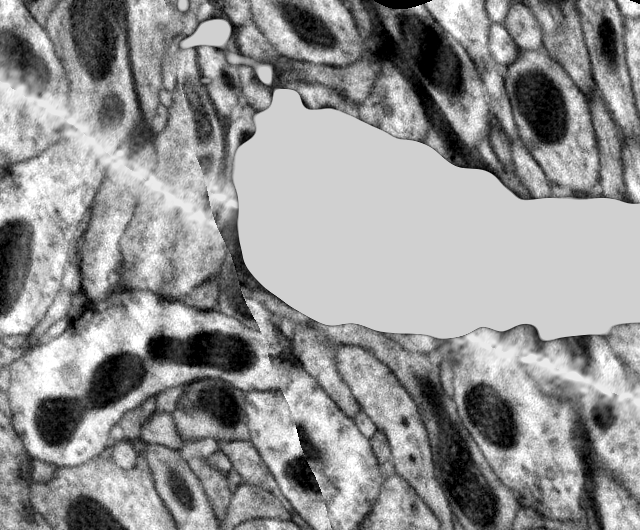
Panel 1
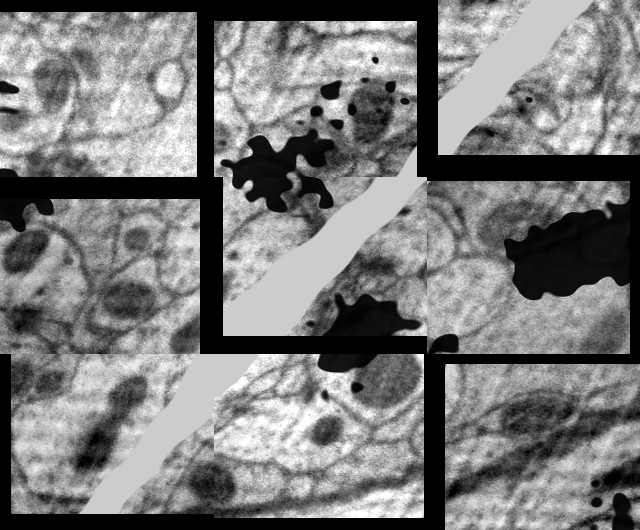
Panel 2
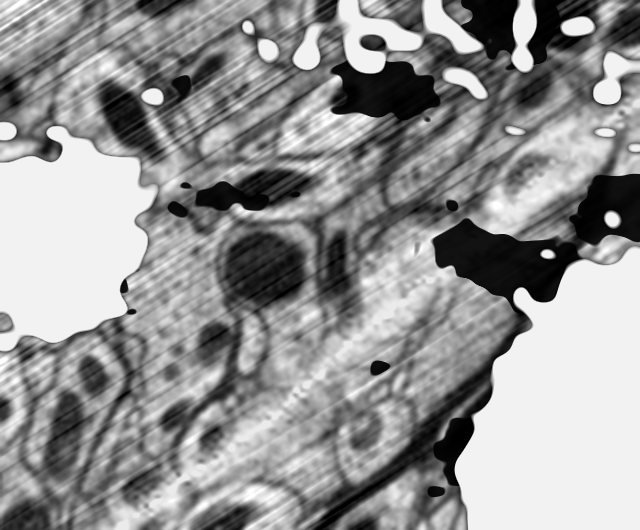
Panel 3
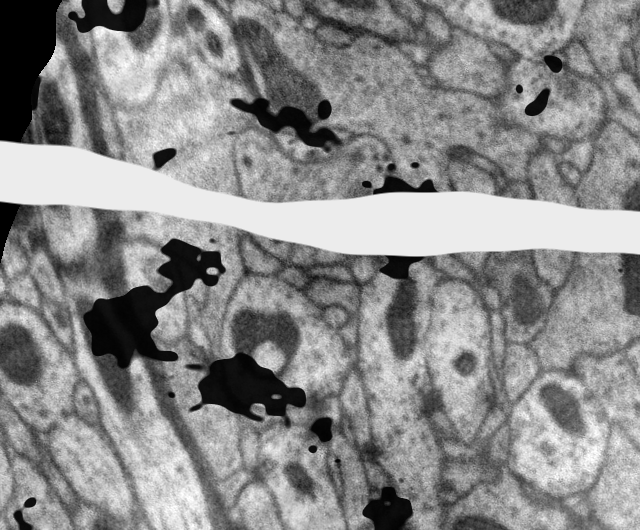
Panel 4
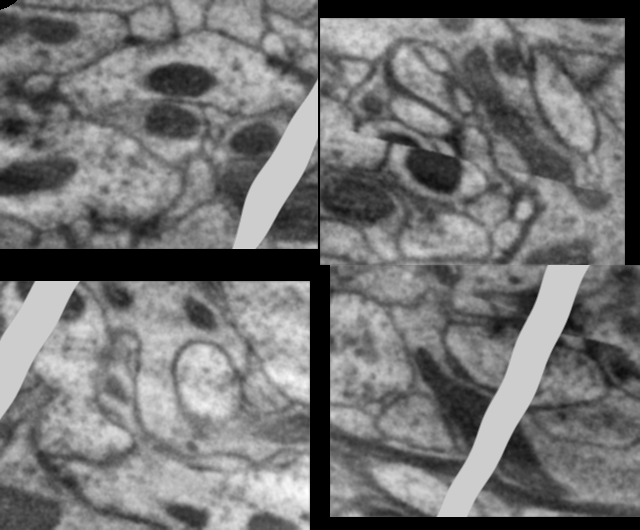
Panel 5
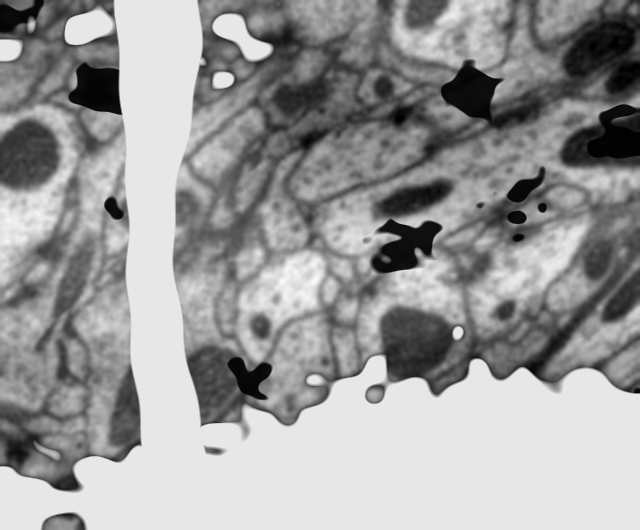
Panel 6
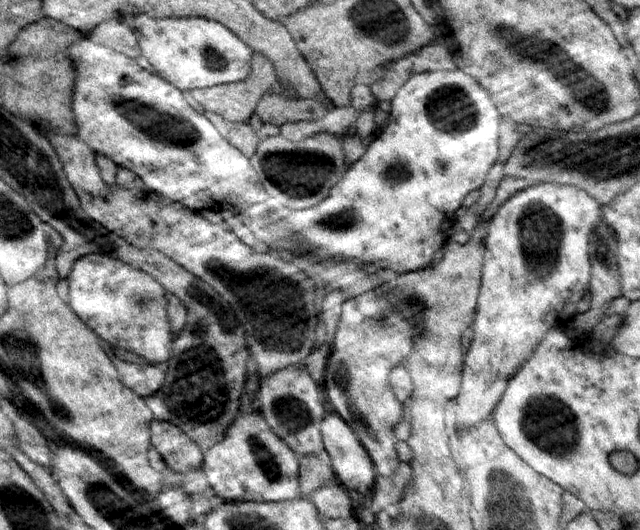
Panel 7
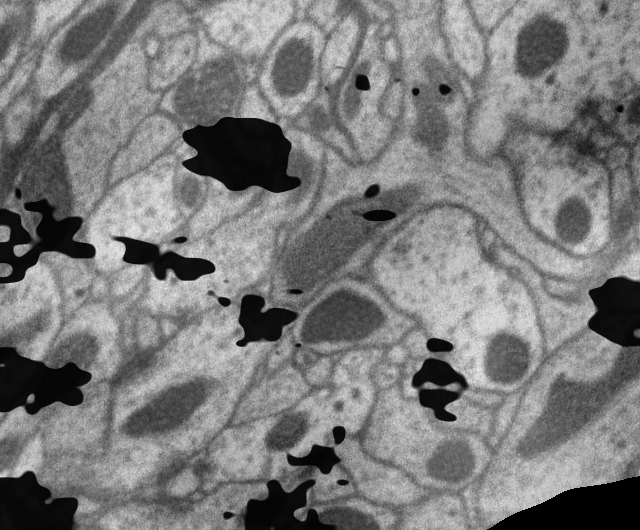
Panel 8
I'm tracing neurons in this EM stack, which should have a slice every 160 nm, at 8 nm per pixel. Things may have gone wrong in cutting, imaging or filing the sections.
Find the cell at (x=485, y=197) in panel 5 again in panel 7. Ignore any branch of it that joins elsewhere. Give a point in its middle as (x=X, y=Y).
(x=333, y=502)

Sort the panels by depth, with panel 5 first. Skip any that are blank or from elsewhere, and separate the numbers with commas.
5, 8, 7, 1, 3, 4, 6, 2

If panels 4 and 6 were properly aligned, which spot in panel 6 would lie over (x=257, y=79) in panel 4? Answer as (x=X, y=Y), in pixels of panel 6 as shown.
(x=218, y=414)

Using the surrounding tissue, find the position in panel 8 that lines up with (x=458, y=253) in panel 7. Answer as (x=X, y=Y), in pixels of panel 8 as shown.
(x=487, y=212)

